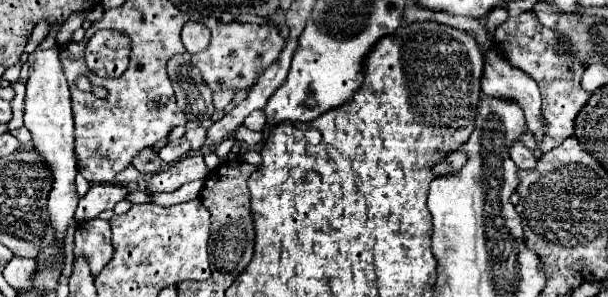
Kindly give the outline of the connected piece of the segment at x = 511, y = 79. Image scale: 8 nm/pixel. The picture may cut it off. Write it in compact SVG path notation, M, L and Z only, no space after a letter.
M487 51L481 89L485 95L517 101L525 111L529 131L537 141L543 141L547 123L543 121L543 113L541 113L539 87L525 71L513 67L501 55Z

